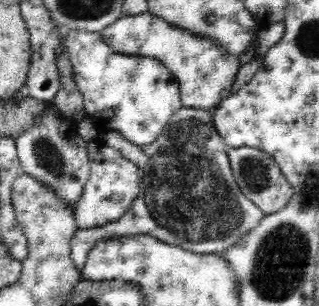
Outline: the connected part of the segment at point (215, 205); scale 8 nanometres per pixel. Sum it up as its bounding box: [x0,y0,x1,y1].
[71,107,265,274]

